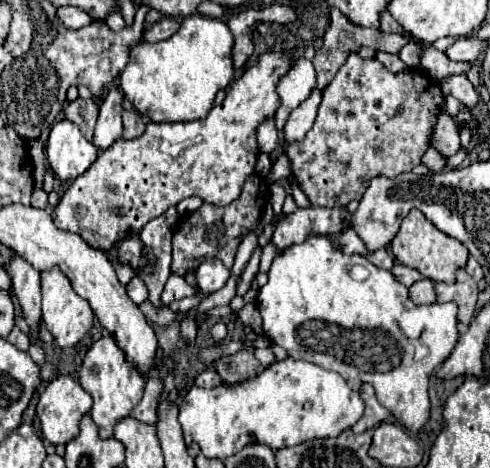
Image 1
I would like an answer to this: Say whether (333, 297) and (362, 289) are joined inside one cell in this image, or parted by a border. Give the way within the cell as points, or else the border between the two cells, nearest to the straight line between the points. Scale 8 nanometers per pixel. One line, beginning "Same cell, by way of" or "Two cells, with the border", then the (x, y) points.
Same cell, by way of (347, 293)

